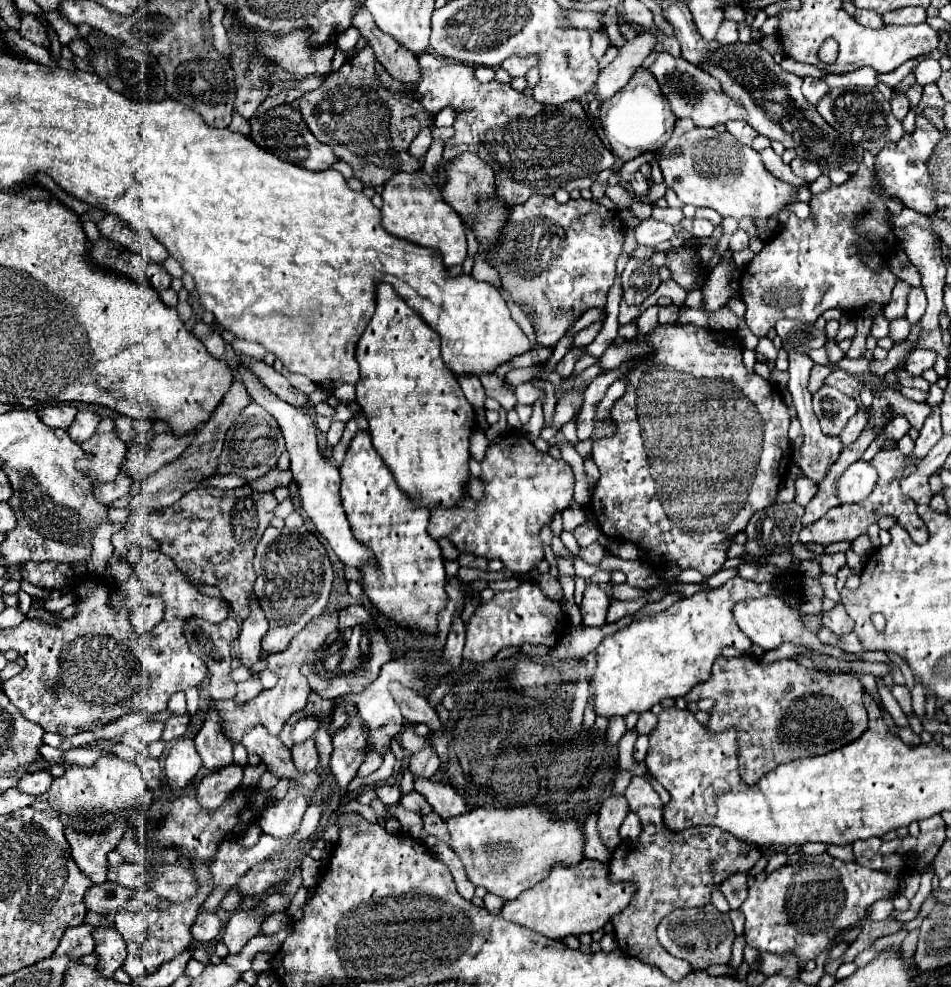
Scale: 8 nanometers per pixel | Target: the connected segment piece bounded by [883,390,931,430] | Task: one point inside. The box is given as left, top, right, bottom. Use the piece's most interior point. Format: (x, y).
(916, 412)

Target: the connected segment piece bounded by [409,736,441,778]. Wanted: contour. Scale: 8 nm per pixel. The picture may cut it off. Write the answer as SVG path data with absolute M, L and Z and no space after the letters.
M427 736L427 746L421 750L421 752L415 752L411 754L411 760L409 760L409 772L413 778L431 778L439 766L439 758L429 742L429 736Z

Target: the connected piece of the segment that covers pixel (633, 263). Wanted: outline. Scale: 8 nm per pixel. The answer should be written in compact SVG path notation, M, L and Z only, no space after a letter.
M629 258L623 274L623 298L629 306L641 304L645 298L649 298L661 284L659 268L649 258Z

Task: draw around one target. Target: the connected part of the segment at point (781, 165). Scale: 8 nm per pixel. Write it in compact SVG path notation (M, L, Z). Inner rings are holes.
M773 148L763 150L763 152L761 152L761 158L763 158L765 168L767 168L773 176L777 176L779 180L789 182L789 184L793 184L793 186L809 186L809 184L811 184L811 182L807 182L807 180L795 176L795 174L791 172L789 164L785 164L785 162L781 160L781 156L777 156L777 154L773 152Z

